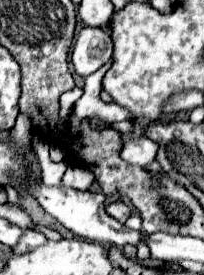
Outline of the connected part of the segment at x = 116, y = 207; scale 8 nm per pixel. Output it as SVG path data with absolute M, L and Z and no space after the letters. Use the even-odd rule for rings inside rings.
M121 200L111 202L111 204L107 206L107 212L113 214L113 218L117 218L119 222L127 222L127 218L131 216L131 208L129 208L127 204L123 204Z

